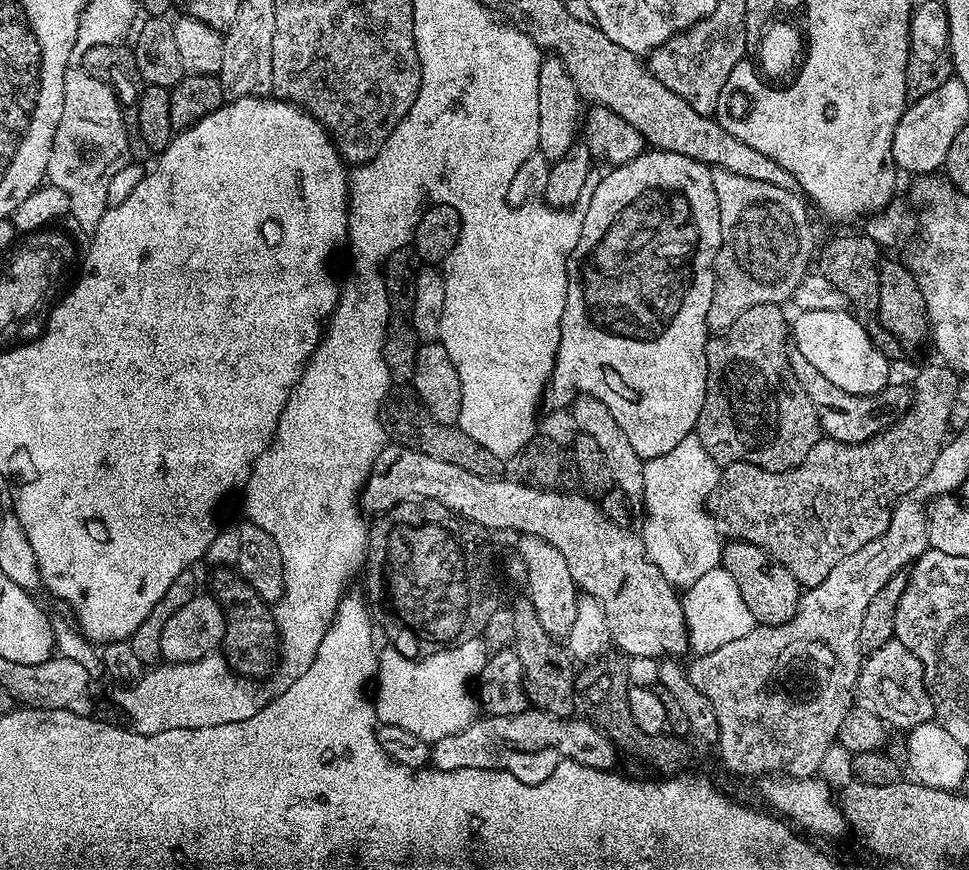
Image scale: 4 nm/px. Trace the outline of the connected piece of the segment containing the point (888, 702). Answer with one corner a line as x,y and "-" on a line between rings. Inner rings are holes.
890,639
882,646
871,649
863,657
860,666
860,682
858,685
859,695
864,695
864,700
869,709
875,712
885,725
896,728
904,728
903,730
911,730
917,728
919,724
927,724
933,719
932,696
928,693
928,686
924,682
924,667
922,662
918,662
918,658
910,650
906,650
906,646
902,646
902,642
898,639

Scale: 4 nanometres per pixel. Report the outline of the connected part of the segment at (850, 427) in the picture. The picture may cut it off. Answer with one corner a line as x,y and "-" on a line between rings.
793,351
791,358
792,373
798,378
798,386
806,390
820,419
820,431
829,440
837,440
843,444
860,444
872,436
879,436
890,420
888,408
901,407
900,396
892,392
893,390
885,390
874,396
855,396
834,386
834,382
827,380
815,366
806,362
806,358
802,358
800,352

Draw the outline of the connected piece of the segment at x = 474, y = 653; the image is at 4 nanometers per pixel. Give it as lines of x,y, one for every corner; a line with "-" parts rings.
468,643
455,651
445,652
443,655
425,660
424,664
420,665
404,663
396,652
388,654
381,651
378,656
378,687
374,693
374,707
379,723
400,726
410,734
416,735
418,739
427,742
435,742
455,732
461,732
466,723
466,717
464,717
466,704
460,699
460,696
464,697
466,673
480,668
484,662
484,652
480,643

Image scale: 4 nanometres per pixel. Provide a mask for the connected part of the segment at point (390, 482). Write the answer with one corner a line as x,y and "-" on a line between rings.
395,451
389,454
381,471
372,478
372,484
368,486
367,505
372,508
386,508
409,493
420,492
420,495
436,496
436,499
443,500
445,504
463,509
464,513
469,513
476,520
483,520
485,524
513,525
517,533
540,536
554,545
562,554
562,558
566,558
566,566
570,566
572,581
577,589
583,595
585,592
586,595
593,596
600,603
600,608
604,611
604,620
608,623
608,632
625,657
683,657
683,652
688,652
690,647
681,597
674,585
664,577
662,570
658,570
658,566
650,562
643,539
637,533
635,536
634,533
627,532
627,527
615,524
597,501
595,504
576,492
560,491
553,490
551,494
545,495
518,488
514,484
489,483
469,476
467,472
462,472
458,468
448,467
448,462
442,464
441,459
430,460
426,454
417,456
413,452

